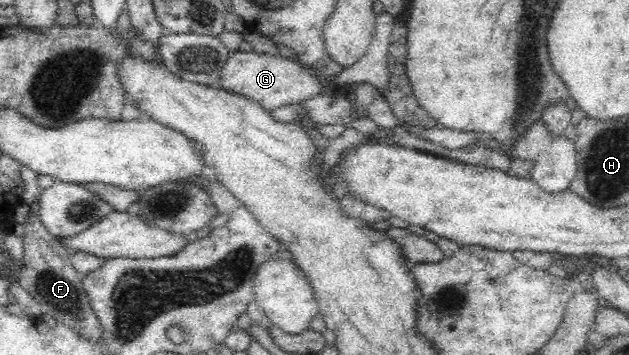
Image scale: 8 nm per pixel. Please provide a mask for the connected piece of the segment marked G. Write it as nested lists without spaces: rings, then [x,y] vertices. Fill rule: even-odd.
[[[253,50],[231,52],[220,75],[220,87],[229,93],[250,97],[269,112],[283,105],[304,102],[322,92],[322,85],[305,63],[295,62],[279,54],[259,54]]]

